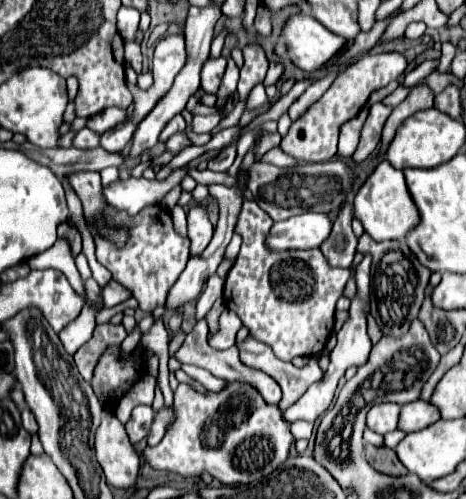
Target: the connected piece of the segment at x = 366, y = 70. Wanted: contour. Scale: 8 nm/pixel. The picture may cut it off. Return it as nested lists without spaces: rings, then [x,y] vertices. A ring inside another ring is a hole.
[[[395,51],[393,53],[367,53],[363,59],[359,59],[357,63],[347,67],[343,73],[339,73],[333,85],[325,91],[325,95],[317,103],[313,103],[299,121],[291,125],[289,133],[281,141],[281,149],[287,155],[303,163],[321,163],[321,161],[333,159],[337,155],[339,127],[345,121],[353,119],[363,109],[363,105],[367,103],[369,95],[375,89],[385,87],[387,83],[403,75],[405,67],[407,67],[407,61],[401,53],[395,53]]]

